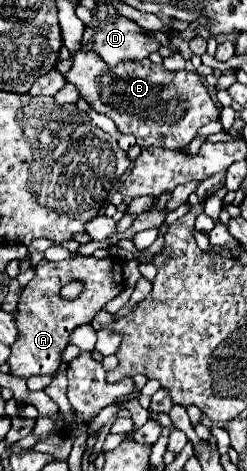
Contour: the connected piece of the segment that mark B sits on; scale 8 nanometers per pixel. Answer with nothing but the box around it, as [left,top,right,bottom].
[63,49,219,149]

